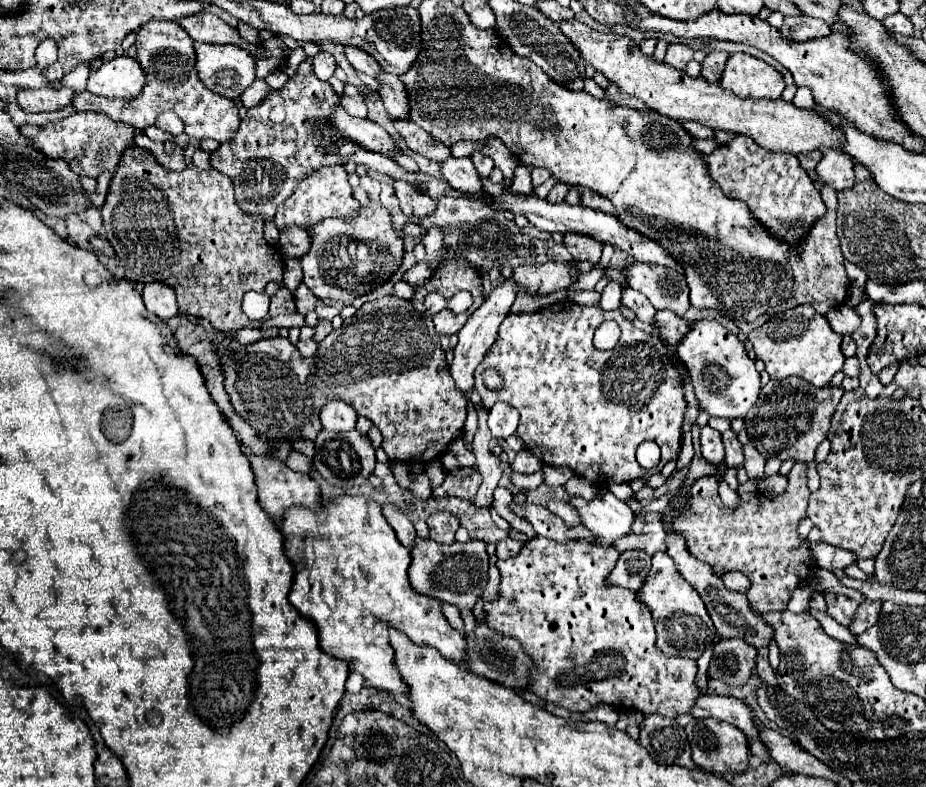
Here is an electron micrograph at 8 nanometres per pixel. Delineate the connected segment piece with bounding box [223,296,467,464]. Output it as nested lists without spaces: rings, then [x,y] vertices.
[[[387,296],[387,298],[381,298],[381,300],[375,300],[375,302],[367,302],[363,304],[355,316],[347,318],[343,324],[349,324],[349,326],[343,326],[339,330],[333,330],[317,348],[317,354],[311,356],[311,358],[303,358],[297,348],[287,340],[287,338],[269,338],[269,340],[259,340],[259,342],[253,342],[249,346],[245,346],[241,352],[235,352],[227,364],[225,364],[225,392],[229,394],[231,398],[231,404],[235,406],[237,414],[243,416],[253,428],[255,432],[261,436],[261,438],[287,438],[287,440],[293,440],[293,438],[309,438],[309,440],[315,440],[317,432],[321,430],[321,422],[319,422],[319,410],[325,402],[329,400],[343,400],[351,406],[355,406],[355,412],[359,416],[367,416],[373,426],[377,426],[383,434],[383,444],[381,448],[387,452],[389,460],[399,460],[399,462],[407,462],[407,464],[419,464],[421,460],[423,462],[435,462],[443,456],[443,452],[447,452],[447,446],[449,442],[461,432],[463,424],[465,424],[465,418],[467,418],[467,400],[463,398],[463,394],[455,388],[455,382],[449,374],[449,366],[445,362],[445,352],[441,348],[441,342],[439,342],[439,336],[433,328],[433,322],[425,316],[421,316],[413,304],[409,300],[403,300],[399,296]]]

